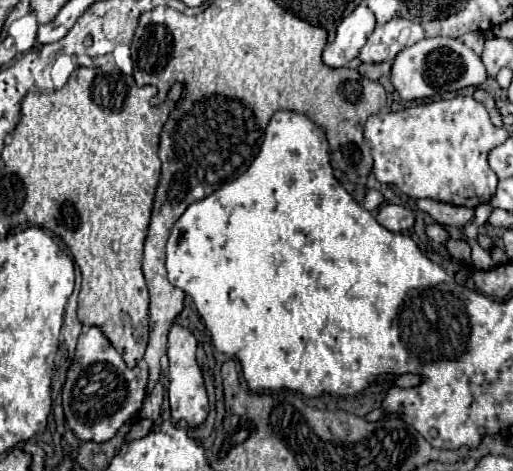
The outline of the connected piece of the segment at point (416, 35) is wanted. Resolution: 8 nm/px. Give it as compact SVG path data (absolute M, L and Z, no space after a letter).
M403 17L391 19L387 25L379 25L375 33L367 39L365 47L359 53L363 63L381 63L393 61L399 51L415 45L425 37L425 31L419 23L413 23Z

